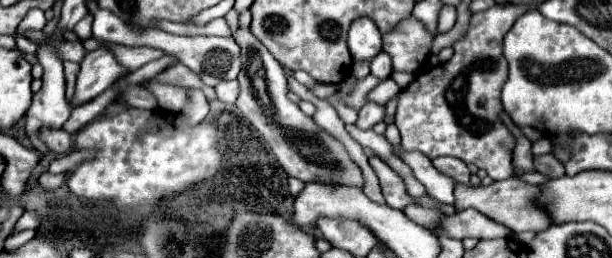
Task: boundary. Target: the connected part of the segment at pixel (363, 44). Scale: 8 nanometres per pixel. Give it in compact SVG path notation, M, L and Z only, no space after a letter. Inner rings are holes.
M368 17L356 19L348 31L348 49L354 63L372 61L382 51L382 35L376 23Z

